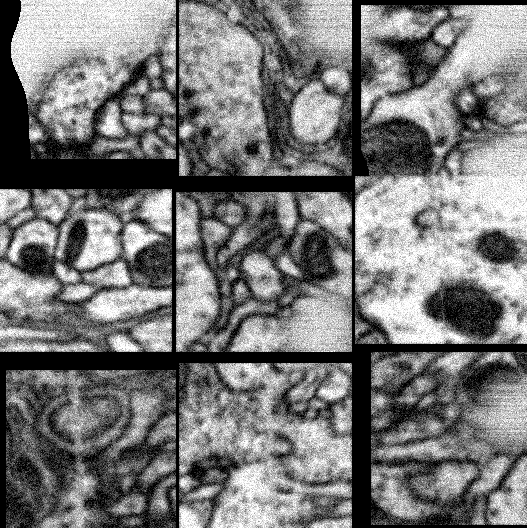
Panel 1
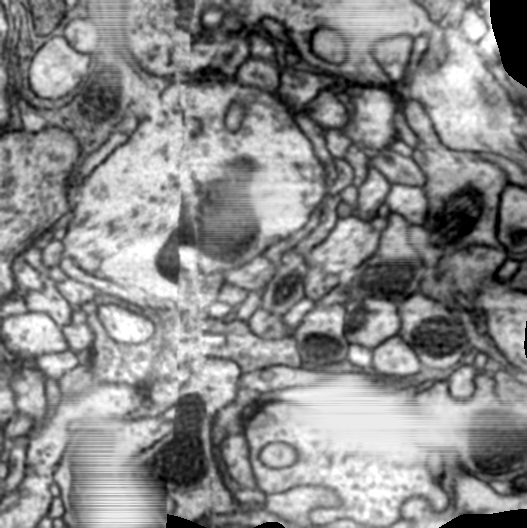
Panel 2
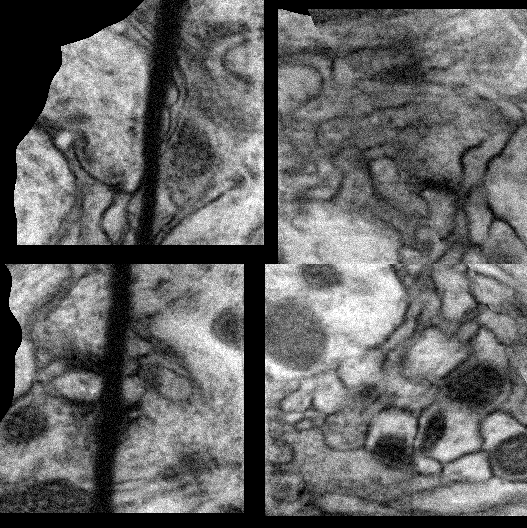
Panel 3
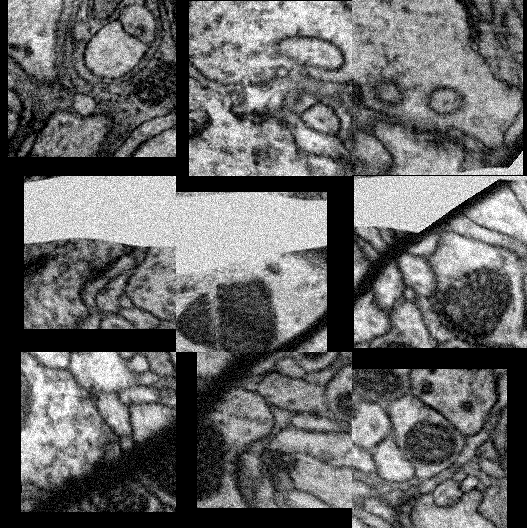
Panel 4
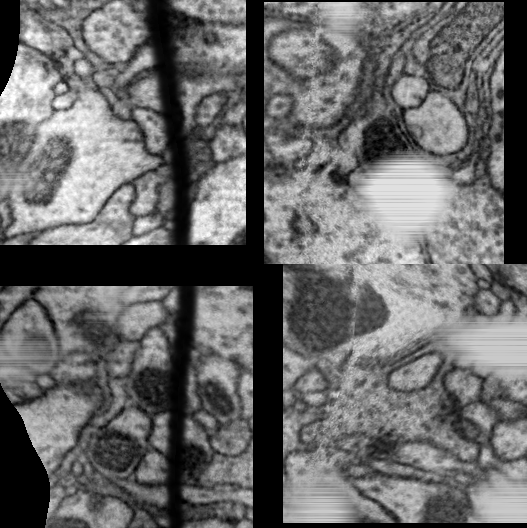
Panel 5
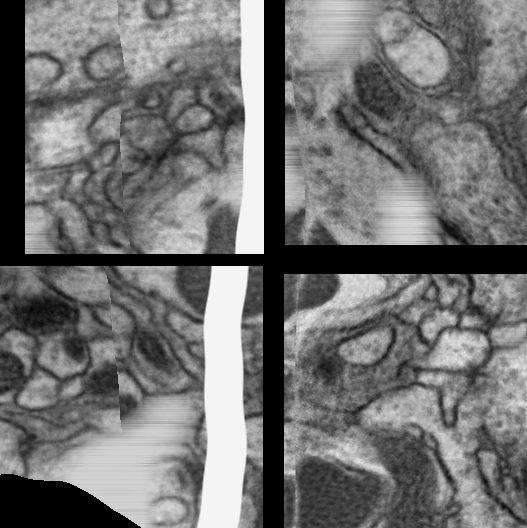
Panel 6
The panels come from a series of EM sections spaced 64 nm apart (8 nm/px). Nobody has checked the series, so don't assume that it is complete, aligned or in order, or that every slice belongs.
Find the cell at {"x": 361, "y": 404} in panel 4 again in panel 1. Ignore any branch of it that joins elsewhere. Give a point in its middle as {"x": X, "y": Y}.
{"x": 89, "y": 240}

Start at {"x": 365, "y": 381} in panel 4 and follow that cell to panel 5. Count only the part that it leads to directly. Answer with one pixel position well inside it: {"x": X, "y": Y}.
{"x": 154, "y": 383}

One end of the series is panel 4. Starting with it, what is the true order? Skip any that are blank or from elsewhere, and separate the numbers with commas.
4, 6, 2, 5, 3, 1

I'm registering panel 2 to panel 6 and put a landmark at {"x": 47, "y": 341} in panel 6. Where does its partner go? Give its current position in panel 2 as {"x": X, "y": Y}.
{"x": 383, "y": 310}

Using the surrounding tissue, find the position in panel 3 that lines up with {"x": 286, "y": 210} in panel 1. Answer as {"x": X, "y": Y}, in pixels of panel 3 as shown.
{"x": 478, "y": 210}

